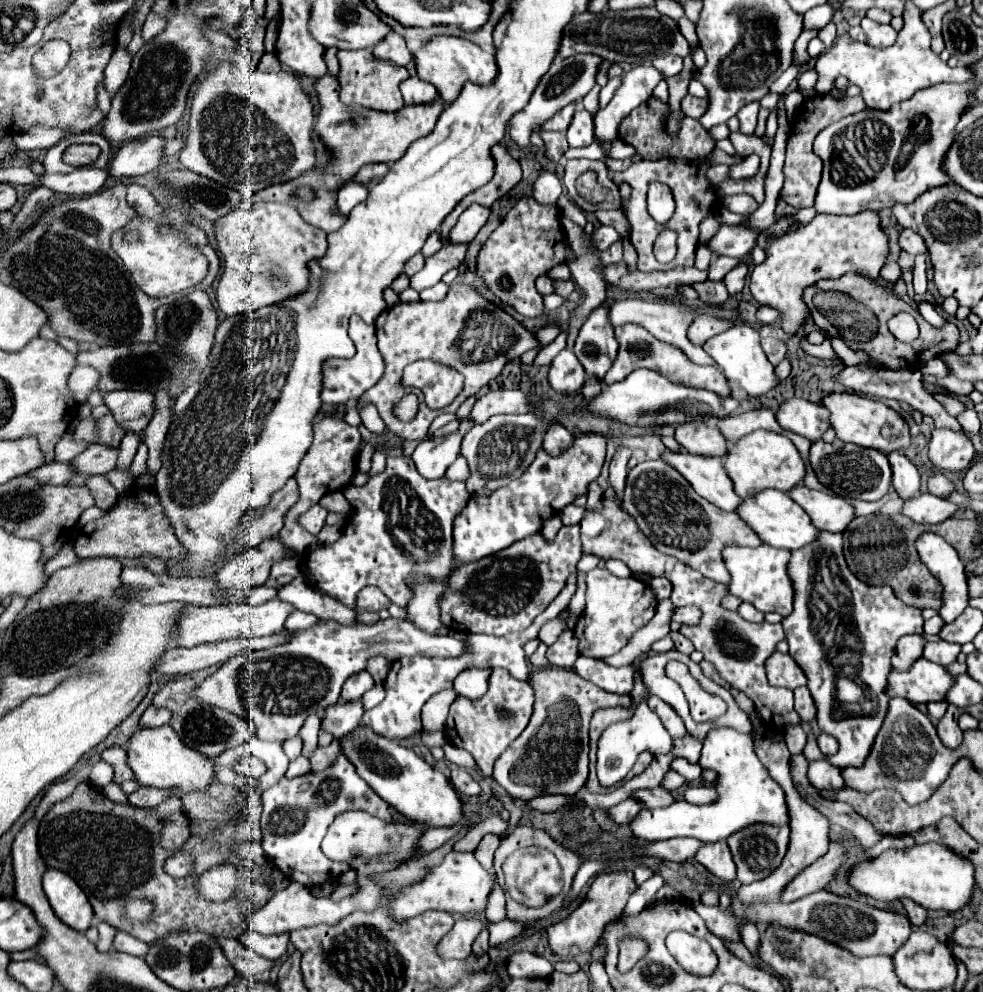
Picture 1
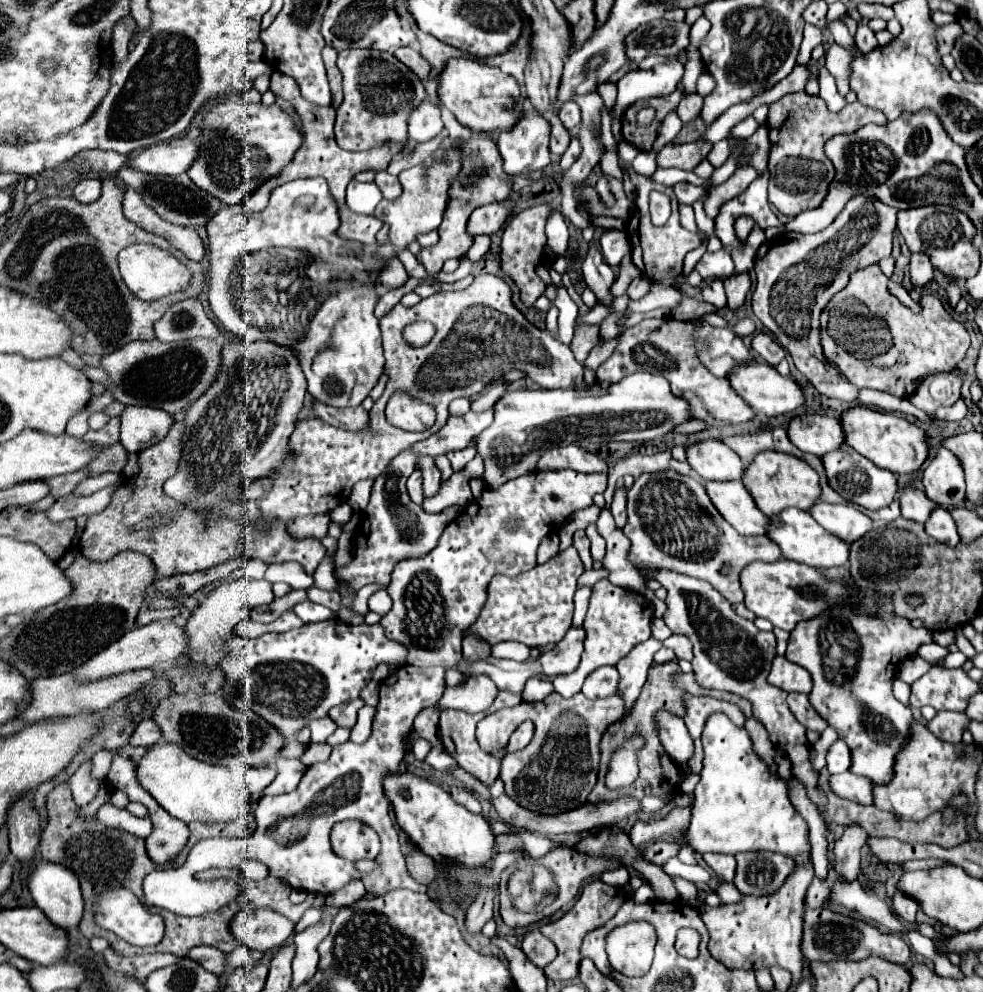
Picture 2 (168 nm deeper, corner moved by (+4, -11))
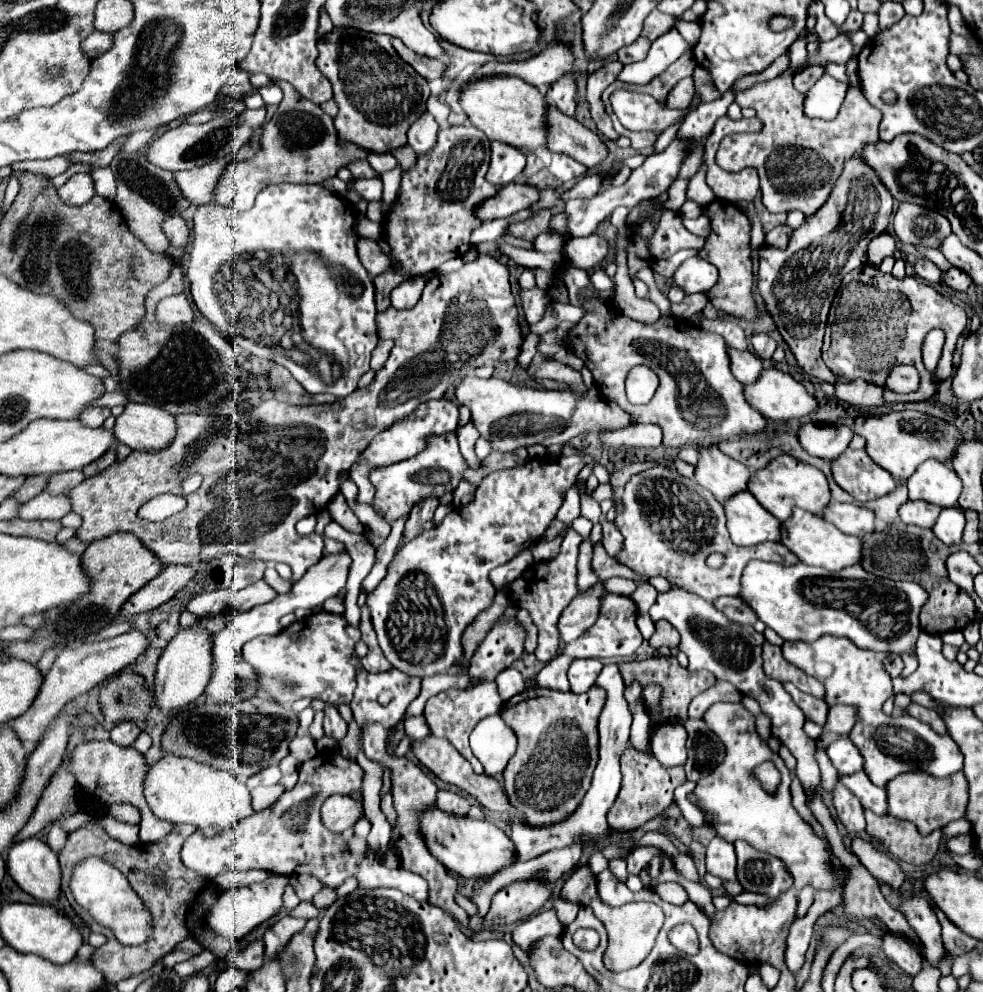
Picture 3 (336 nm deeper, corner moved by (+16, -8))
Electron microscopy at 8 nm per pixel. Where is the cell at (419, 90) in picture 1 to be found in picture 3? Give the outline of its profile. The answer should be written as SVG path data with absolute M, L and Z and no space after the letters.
M424 112L410 128L408 128L408 144L414 148L416 154L432 150L436 144L436 134L438 134L438 122L430 112Z

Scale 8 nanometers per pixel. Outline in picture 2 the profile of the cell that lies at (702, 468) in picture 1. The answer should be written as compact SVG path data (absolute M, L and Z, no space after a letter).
M704 481L706 491L712 499L712 503L718 507L718 511L724 515L724 519L744 537L754 535L766 535L766 529L770 525L770 517L766 517L756 503L752 503L752 495L748 495L748 489L742 481L728 481L728 483L716 483L716 481Z

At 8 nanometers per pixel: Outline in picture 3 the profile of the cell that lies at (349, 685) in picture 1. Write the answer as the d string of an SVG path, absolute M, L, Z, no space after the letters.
M326 706L324 708L324 732L336 740L342 740L346 736L346 722L342 720L342 716L338 714L338 710L334 706Z

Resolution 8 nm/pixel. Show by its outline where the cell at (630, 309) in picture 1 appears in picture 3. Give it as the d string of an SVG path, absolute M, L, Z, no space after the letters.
M728 346L728 358L730 358L732 374L742 384L748 384L748 382L756 380L756 376L762 370L762 360L750 350L736 350L736 348Z

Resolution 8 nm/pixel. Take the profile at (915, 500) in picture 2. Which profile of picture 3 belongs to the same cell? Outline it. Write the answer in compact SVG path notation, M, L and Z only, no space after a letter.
M908 500L900 506L898 514L904 524L914 524L920 528L932 528L936 522L936 516L942 508L936 508L934 504L928 504L924 500Z

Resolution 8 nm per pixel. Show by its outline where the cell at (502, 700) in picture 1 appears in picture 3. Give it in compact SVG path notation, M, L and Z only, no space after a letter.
M484 682L484 684L478 684L474 688L468 688L468 690L446 690L446 692L440 692L436 696L432 696L428 702L426 702L426 708L424 708L424 718L430 726L430 734L436 736L436 738L444 738L448 740L474 768L476 774L482 774L484 768L482 764L476 760L476 756L472 754L470 746L468 746L468 736L470 732L474 730L474 726L486 718L486 716L492 716L496 712L500 712L502 708L502 700L498 696L498 690L496 690L496 684L494 682Z

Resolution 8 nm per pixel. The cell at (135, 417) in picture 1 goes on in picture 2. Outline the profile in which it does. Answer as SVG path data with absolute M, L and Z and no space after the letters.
M126 407L120 415L122 419L122 435L120 443L128 453L140 453L146 447L164 439L174 425L172 415L160 411L156 407Z

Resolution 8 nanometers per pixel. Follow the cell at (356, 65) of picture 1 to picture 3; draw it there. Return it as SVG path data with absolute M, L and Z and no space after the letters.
M342 28L320 38L318 52L316 66L330 80L338 104L338 114L334 116L338 138L370 152L390 152L404 146L408 124L426 110L430 88L410 64L396 56L392 40Z

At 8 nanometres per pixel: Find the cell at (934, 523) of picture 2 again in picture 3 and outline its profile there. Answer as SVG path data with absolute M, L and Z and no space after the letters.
M944 508L936 520L936 524L932 526L934 536L952 546L952 544L960 544L962 538L962 530L964 530L964 514L958 508Z

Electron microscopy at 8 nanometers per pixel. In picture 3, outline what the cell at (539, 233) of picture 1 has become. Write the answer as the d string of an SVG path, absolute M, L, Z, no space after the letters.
M540 208L540 212L536 212L528 220L512 222L506 228L506 234L512 234L516 238L532 238L534 240L542 232L548 232L550 230L550 220L552 220L552 212L548 208Z

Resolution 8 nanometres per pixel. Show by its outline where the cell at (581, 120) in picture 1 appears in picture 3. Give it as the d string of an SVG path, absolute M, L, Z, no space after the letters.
M552 154L552 162L548 166L550 174L562 182L568 182L568 180L574 180L574 178L580 178L584 172L586 172L586 166L578 164L572 156L568 154Z

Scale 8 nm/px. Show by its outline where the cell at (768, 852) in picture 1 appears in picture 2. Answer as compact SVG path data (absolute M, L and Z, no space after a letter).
M750 851L736 855L738 869L734 885L744 895L772 895L794 871L794 861L772 851Z

